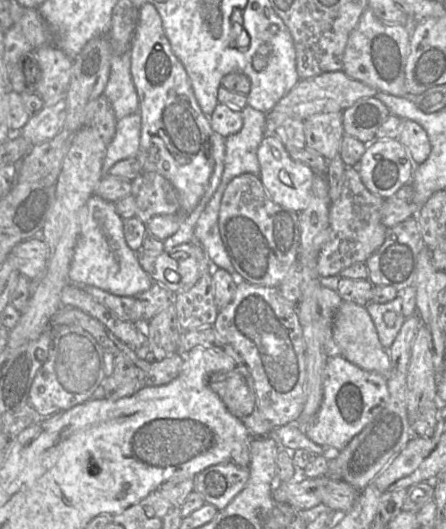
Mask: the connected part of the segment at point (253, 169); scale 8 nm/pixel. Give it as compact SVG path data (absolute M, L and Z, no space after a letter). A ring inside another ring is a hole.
M249 106L245 107L241 114L241 130L225 138L224 168L218 186L222 183L226 183L227 186L233 178L245 173L257 177L260 174L257 151L267 136L266 114Z

